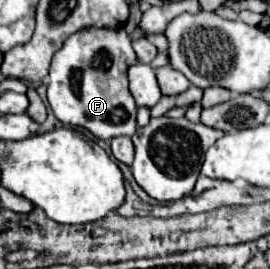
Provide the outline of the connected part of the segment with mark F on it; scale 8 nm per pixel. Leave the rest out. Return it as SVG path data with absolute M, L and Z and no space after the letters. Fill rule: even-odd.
M83 29L71 35L53 55L47 99L55 117L73 127L91 131L97 139L133 135L137 105L127 89L125 71L135 61L135 51L125 29Z

